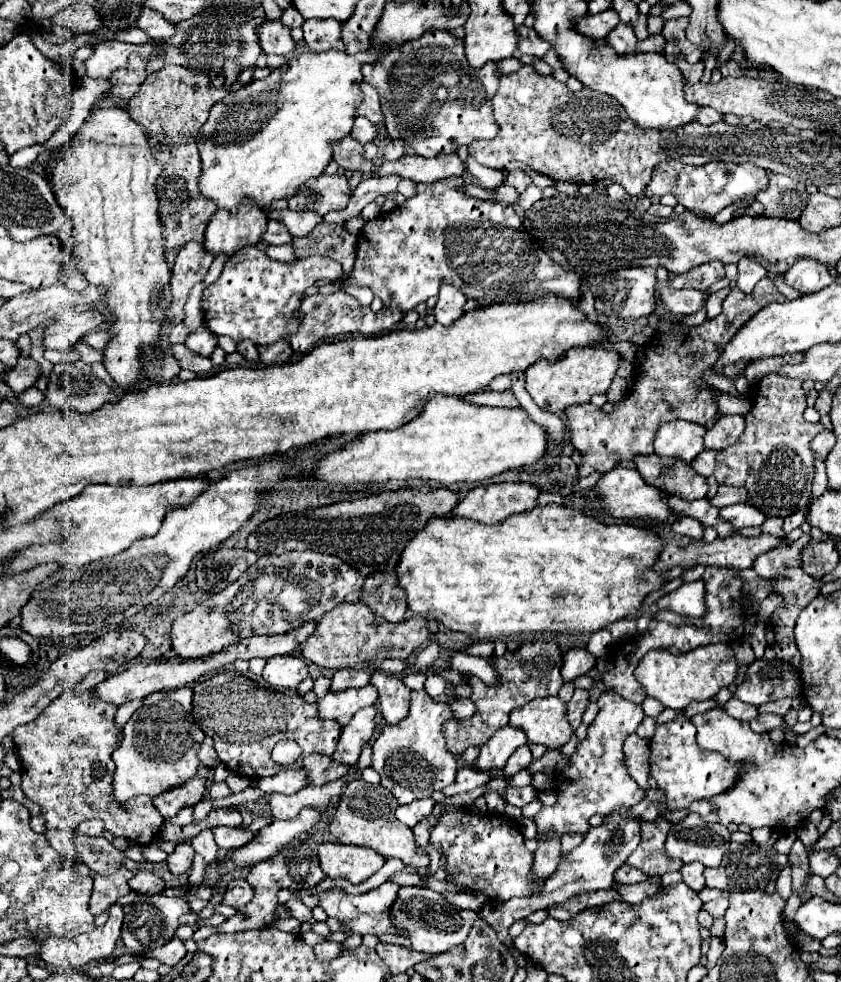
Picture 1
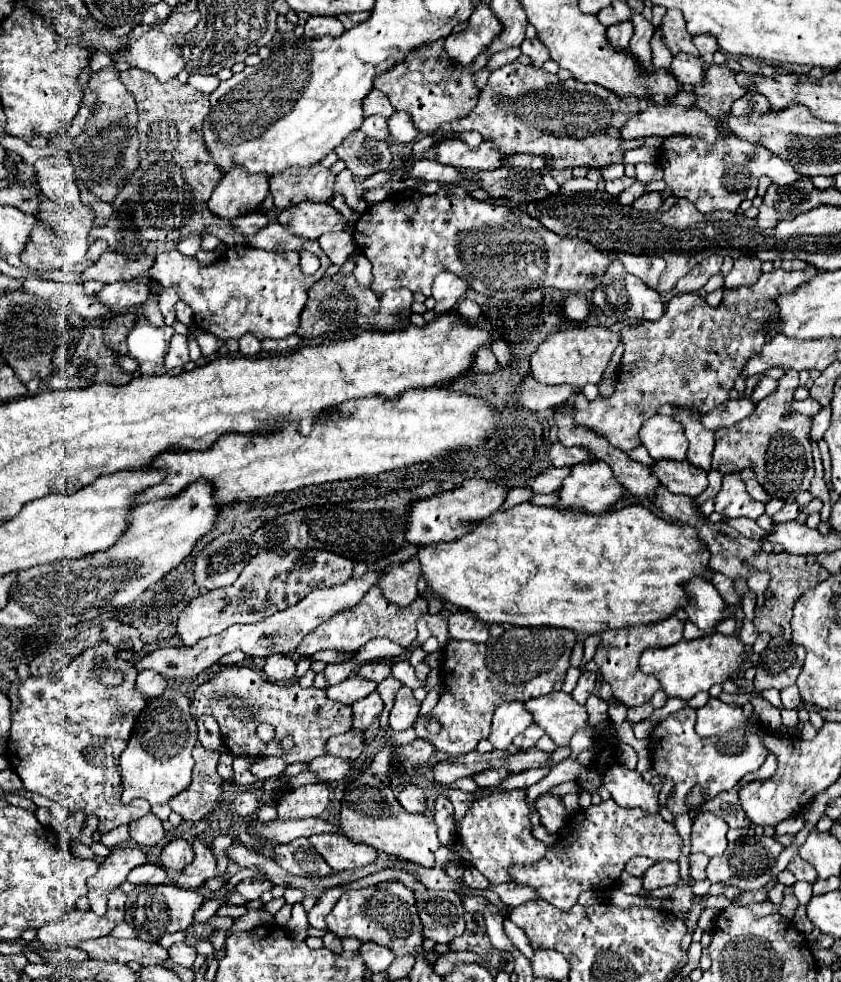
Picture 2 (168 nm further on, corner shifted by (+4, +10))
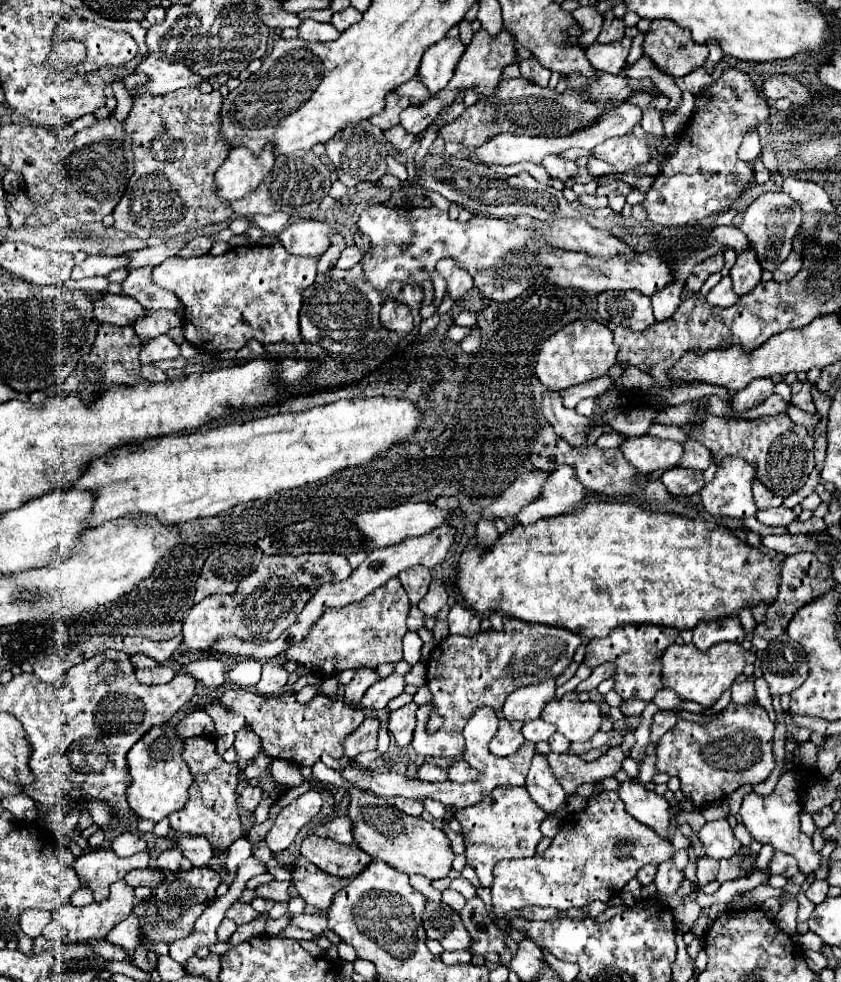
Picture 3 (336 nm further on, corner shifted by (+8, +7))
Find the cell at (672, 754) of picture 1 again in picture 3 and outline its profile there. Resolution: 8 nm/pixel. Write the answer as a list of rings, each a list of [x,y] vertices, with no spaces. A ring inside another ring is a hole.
[[[729,703],[729,707],[723,711],[723,715],[711,723],[693,723],[679,719],[673,729],[669,729],[657,743],[657,771],[667,773],[671,777],[681,779],[681,793],[685,801],[689,801],[695,809],[705,807],[713,801],[725,799],[729,793],[733,793],[737,787],[745,783],[761,783],[769,777],[769,773],[775,767],[773,755],[773,723],[767,717],[767,711],[761,705],[735,705]]]

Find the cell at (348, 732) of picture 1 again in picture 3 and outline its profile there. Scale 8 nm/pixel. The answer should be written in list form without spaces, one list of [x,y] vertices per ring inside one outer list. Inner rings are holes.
[[[389,675],[385,679],[379,679],[375,685],[371,685],[371,689],[365,693],[365,697],[361,699],[361,707],[365,711],[379,711],[385,709],[387,703],[401,695],[405,687],[405,681],[401,675]]]

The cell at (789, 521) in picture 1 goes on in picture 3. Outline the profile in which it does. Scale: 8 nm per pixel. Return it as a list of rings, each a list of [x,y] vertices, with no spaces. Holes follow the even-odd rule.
[[[777,507],[777,509],[765,509],[765,511],[757,511],[757,515],[755,515],[761,523],[765,523],[765,525],[771,525],[771,527],[779,527],[779,525],[783,525],[783,527],[787,527],[789,523],[793,523],[797,517],[795,517],[795,513],[791,511],[791,509],[787,509],[787,507]]]

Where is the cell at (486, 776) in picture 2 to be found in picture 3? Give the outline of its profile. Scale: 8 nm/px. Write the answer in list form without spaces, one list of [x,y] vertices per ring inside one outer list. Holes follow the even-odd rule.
[[[457,761],[449,769],[449,779],[455,783],[465,783],[465,781],[475,781],[477,779],[477,769],[469,767],[467,761]]]

